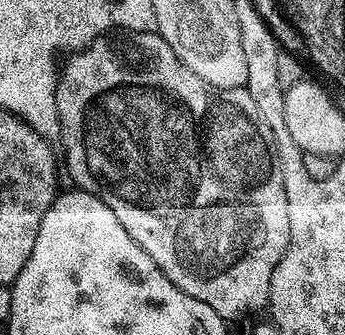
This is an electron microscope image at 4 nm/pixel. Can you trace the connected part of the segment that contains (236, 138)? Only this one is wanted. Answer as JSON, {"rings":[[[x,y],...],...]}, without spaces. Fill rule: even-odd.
{"rings":[[[123,32],[121,35],[103,35],[97,41],[92,42],[89,48],[76,53],[69,58],[70,61],[61,68],[58,78],[58,90],[56,91],[56,111],[58,112],[58,128],[60,130],[60,142],[66,148],[66,165],[64,161],[64,169],[70,172],[70,177],[74,180],[73,184],[77,188],[84,190],[85,193],[96,195],[96,199],[100,199],[104,203],[108,203],[108,207],[112,207],[112,211],[116,215],[116,219],[120,219],[120,223],[124,226],[124,231],[128,231],[128,235],[132,235],[132,239],[136,239],[136,243],[140,243],[140,247],[144,247],[144,251],[148,251],[148,255],[158,264],[160,271],[164,271],[164,275],[168,275],[168,279],[172,283],[176,283],[176,287],[180,287],[180,291],[184,291],[188,295],[192,295],[192,299],[200,299],[200,303],[208,303],[208,307],[212,307],[212,311],[216,311],[216,315],[220,315],[224,319],[230,317],[246,317],[249,313],[258,313],[267,308],[270,303],[270,288],[272,287],[272,273],[276,271],[276,267],[280,263],[282,256],[286,253],[286,248],[290,242],[290,228],[288,227],[288,195],[284,195],[284,179],[282,172],[278,166],[278,159],[275,150],[272,148],[269,140],[264,141],[261,133],[258,131],[259,126],[250,119],[249,115],[242,110],[243,105],[249,104],[250,94],[245,88],[240,89],[213,89],[208,83],[204,83],[204,79],[200,79],[200,75],[196,75],[188,66],[186,66],[178,57],[176,51],[172,51],[172,47],[168,47],[168,43],[163,37],[157,33],[128,33]]]}

